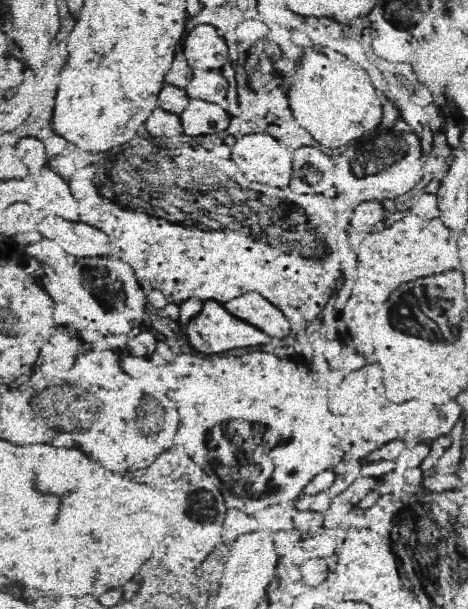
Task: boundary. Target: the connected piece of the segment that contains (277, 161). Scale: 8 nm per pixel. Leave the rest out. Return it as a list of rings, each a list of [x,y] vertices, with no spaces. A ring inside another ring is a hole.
[[[247,134],[231,148],[231,158],[247,180],[285,188],[291,182],[293,156],[279,140],[269,134]]]

